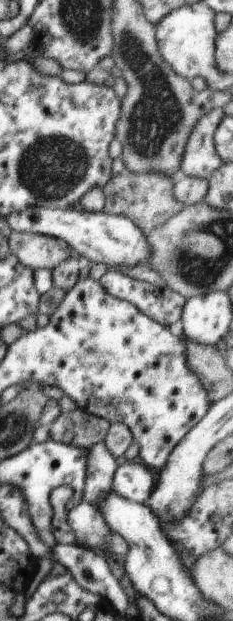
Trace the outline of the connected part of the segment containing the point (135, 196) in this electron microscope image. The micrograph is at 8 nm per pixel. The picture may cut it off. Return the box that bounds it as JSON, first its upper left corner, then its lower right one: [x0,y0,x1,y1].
[103,170,184,234]

